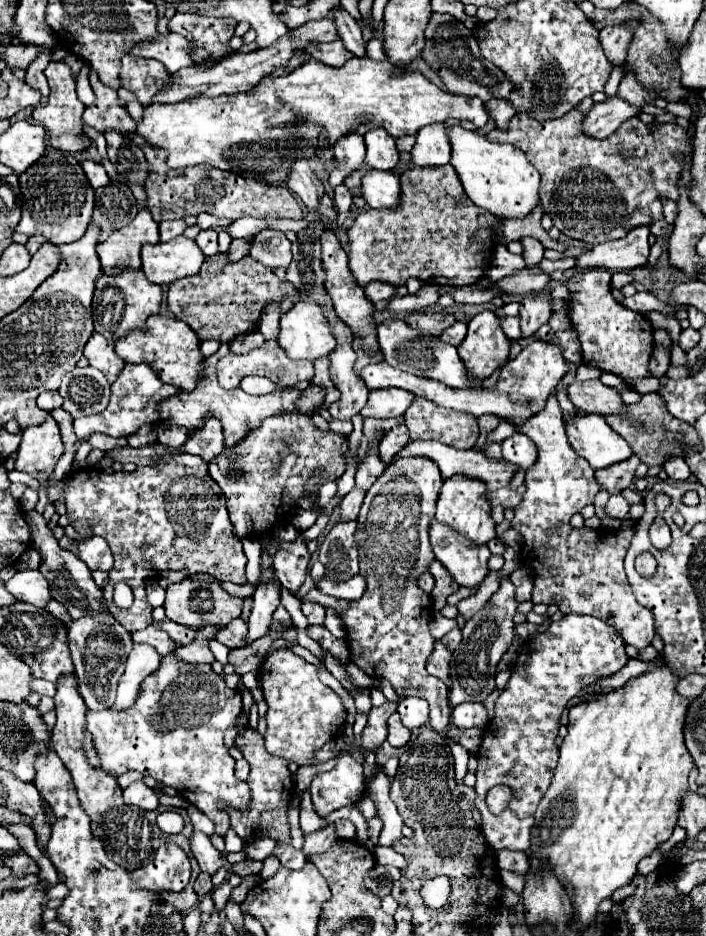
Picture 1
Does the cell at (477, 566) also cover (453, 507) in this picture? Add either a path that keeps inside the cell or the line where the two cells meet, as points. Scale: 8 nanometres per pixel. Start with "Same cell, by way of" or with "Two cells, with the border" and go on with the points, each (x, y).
Two cells, with the border (437, 519), (440, 520), (440, 523), (447, 523), (448, 527), (452, 528), (452, 531), (457, 531), (460, 535), (466, 536), (472, 543), (487, 545)

